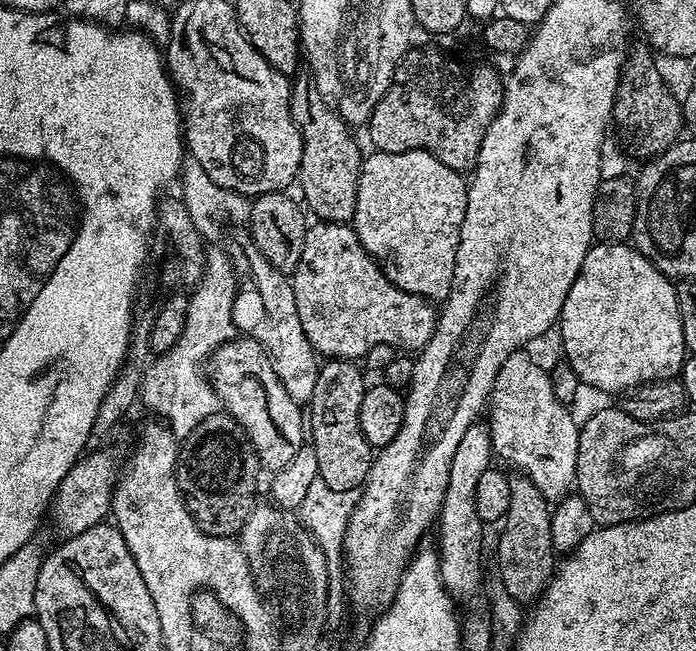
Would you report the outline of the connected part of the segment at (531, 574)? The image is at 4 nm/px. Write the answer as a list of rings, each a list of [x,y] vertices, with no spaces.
[[[523,474],[513,475],[510,479],[510,510],[499,529],[500,541],[496,544],[496,568],[500,571],[498,578],[506,594],[521,606],[531,606],[539,600],[557,567],[558,560],[550,542],[551,517],[549,503],[538,488]]]

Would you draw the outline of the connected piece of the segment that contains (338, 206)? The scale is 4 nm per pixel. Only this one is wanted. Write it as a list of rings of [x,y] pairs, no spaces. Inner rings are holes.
[[[297,79],[292,84],[292,116],[296,119],[296,124],[300,128],[300,137],[304,145],[302,146],[302,162],[300,163],[300,174],[298,185],[304,191],[303,203],[308,203],[307,211],[313,212],[315,219],[329,224],[346,224],[356,213],[356,199],[358,198],[358,178],[360,177],[360,166],[362,163],[362,151],[356,145],[356,140],[352,137],[353,129],[341,116],[336,113],[335,108],[320,95],[314,87],[311,79]]]

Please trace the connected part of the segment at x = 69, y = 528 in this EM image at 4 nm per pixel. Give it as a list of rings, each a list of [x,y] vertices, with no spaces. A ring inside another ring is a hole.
[[[101,450],[81,456],[74,462],[74,466],[70,466],[66,478],[62,478],[50,505],[52,528],[60,535],[61,541],[82,534],[109,519],[112,489],[116,487],[118,479],[118,460],[116,464],[115,458],[106,453],[107,451]]]

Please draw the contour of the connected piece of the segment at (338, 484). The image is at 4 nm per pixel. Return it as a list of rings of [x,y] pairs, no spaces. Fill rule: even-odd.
[[[325,359],[314,382],[310,401],[310,446],[318,458],[318,476],[331,490],[359,488],[372,469],[374,450],[369,447],[360,430],[362,398],[366,391],[359,363],[350,360]]]

